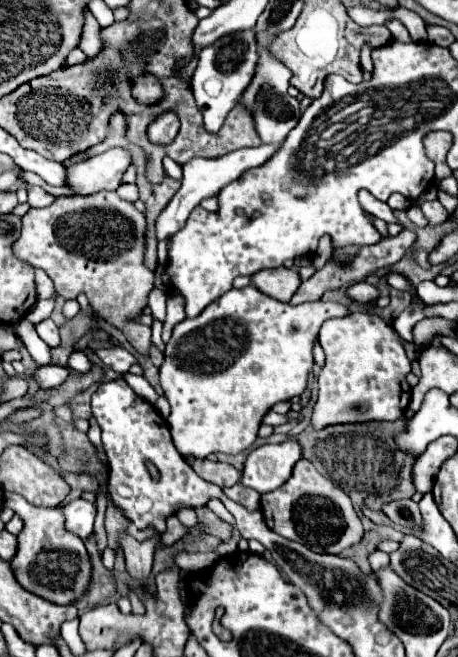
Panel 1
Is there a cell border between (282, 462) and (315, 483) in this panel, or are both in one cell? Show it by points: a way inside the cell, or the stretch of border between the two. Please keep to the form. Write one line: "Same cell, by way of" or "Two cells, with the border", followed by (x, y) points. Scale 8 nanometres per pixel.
Two cells, with the border (261, 494), (271, 493), (278, 489), (280, 485), (283, 485), (290, 478), (294, 465), (303, 458)

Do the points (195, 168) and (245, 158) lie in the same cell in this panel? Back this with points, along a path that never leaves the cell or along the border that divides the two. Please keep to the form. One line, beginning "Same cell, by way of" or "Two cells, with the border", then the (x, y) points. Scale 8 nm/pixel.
Same cell, by way of (241, 165)

